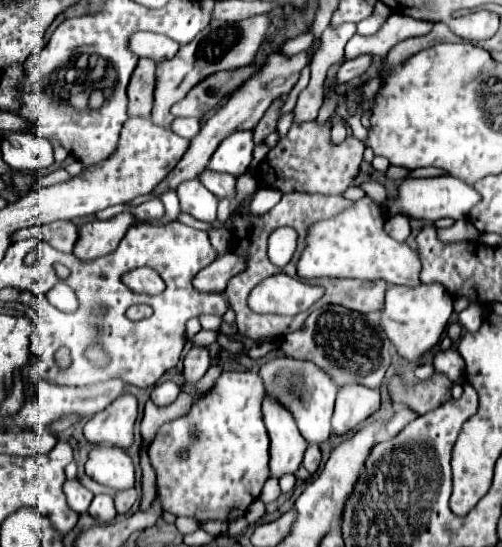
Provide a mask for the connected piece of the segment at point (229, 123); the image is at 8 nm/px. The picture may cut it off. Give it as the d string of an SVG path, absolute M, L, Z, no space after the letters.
M320 44L314 48L314 52L302 50L302 52L292 54L292 56L286 56L282 50L272 52L272 54L268 56L266 64L262 66L262 70L260 70L256 76L252 76L246 84L242 84L242 88L240 88L238 92L234 92L234 96L230 96L230 100L228 100L222 108L218 108L214 116L210 116L208 120L204 120L204 124L202 124L198 136L194 136L194 140L190 140L190 148L186 150L186 154L182 156L182 160L174 166L174 170L170 172L170 176L166 176L166 180L162 180L162 184L158 184L158 188L156 188L154 192L164 192L164 190L168 190L168 188L176 188L176 186L178 186L180 182L184 182L184 180L198 178L198 176L204 172L204 168L206 168L206 164L208 164L208 160L210 160L210 156L214 154L214 150L218 148L218 144L220 144L226 136L230 136L230 134L234 134L234 132L240 132L240 130L254 130L254 126L260 122L260 118L264 116L264 112L268 110L268 106L270 106L280 94L288 94L288 92L296 86L296 82L298 82L298 78L300 78L300 72L302 72L306 66L310 66L312 56L316 54L316 50L320 50Z

